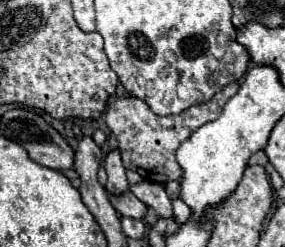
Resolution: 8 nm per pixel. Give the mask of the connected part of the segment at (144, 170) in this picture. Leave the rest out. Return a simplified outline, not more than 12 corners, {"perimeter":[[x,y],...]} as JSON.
{"perimeter":[[238,91],[160,117],[138,97],[116,99],[106,125],[126,169],[178,181],[176,149]]}

